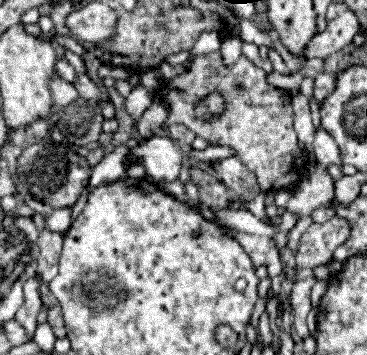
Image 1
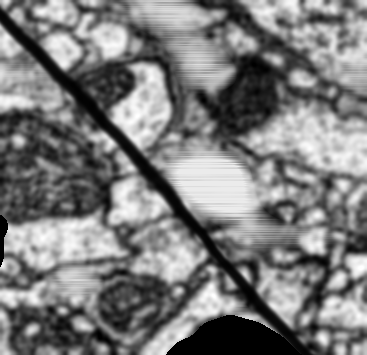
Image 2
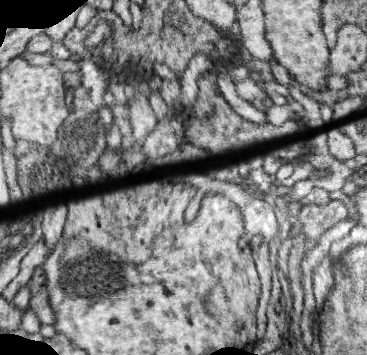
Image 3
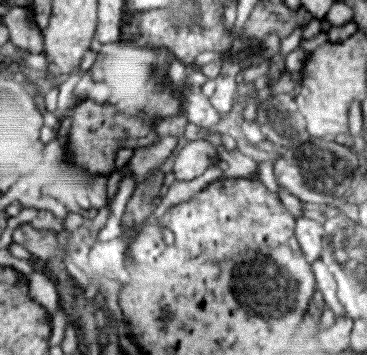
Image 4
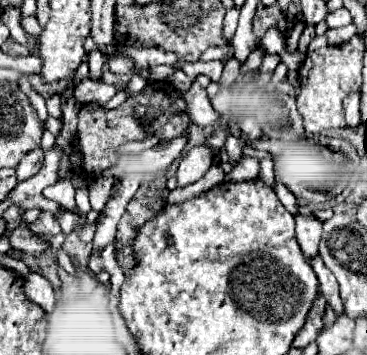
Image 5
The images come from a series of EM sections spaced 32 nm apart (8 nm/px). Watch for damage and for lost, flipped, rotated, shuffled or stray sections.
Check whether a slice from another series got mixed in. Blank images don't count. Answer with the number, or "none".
2

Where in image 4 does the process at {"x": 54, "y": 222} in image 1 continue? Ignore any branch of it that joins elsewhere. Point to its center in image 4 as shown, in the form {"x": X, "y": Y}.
{"x": 293, "y": 204}

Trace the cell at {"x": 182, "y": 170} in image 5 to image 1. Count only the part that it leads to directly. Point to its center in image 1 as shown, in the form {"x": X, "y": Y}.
{"x": 159, "y": 157}

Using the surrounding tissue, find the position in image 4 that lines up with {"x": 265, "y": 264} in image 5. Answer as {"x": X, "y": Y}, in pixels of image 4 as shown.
{"x": 262, "y": 261}

